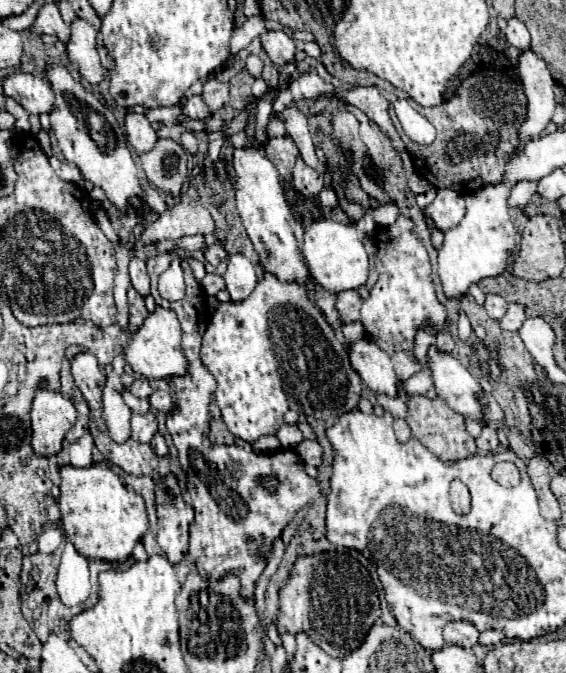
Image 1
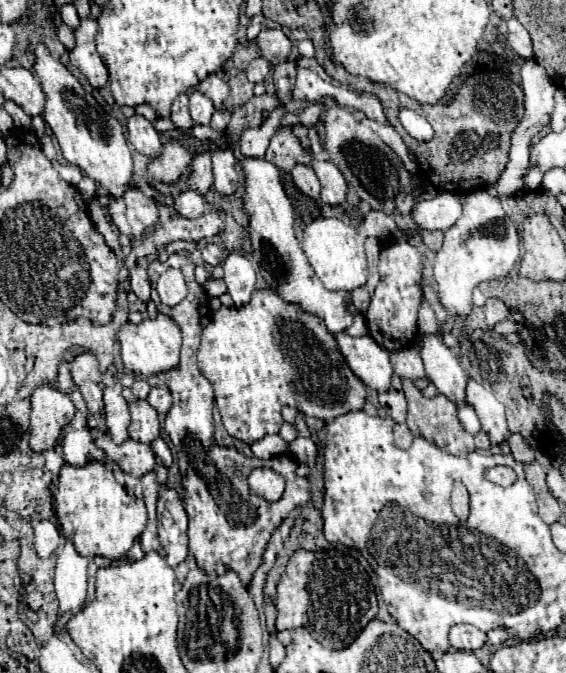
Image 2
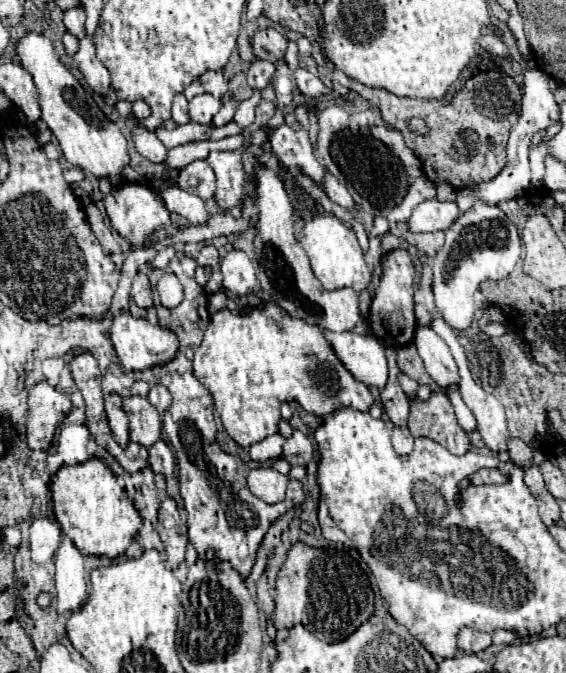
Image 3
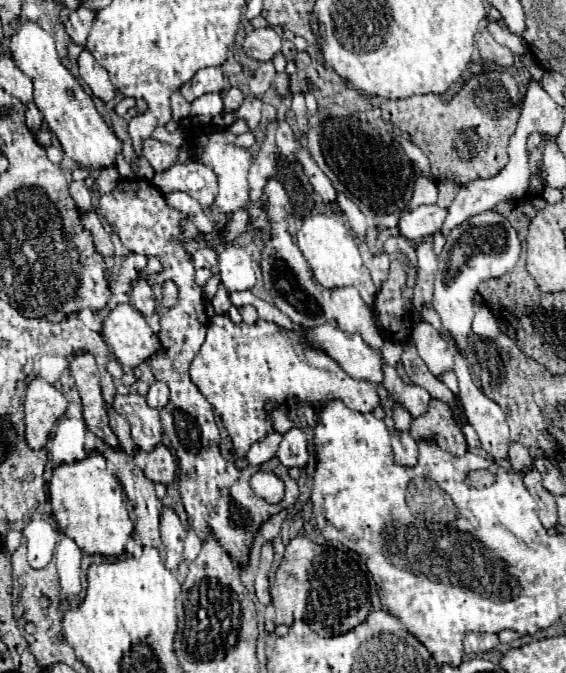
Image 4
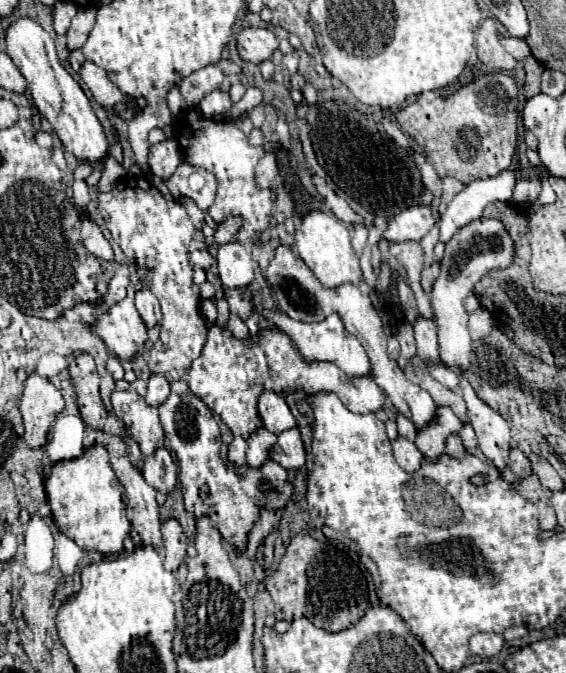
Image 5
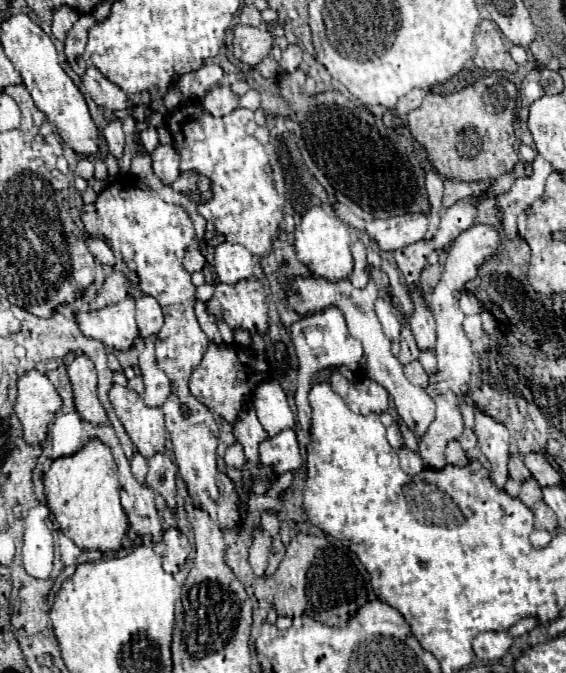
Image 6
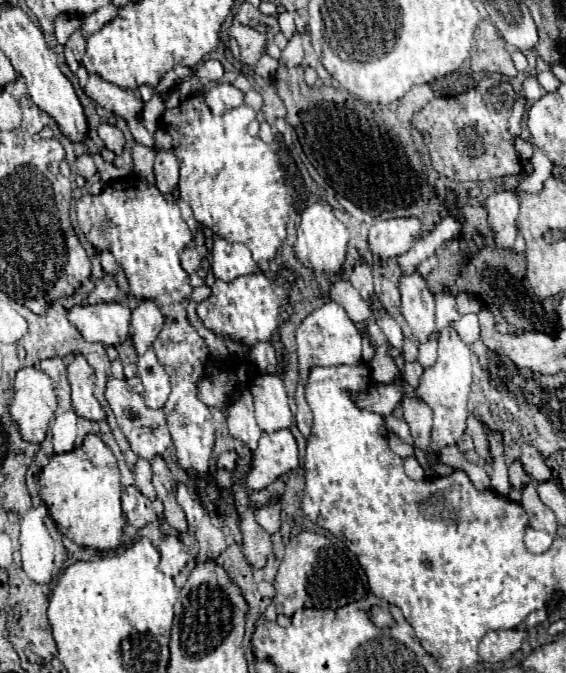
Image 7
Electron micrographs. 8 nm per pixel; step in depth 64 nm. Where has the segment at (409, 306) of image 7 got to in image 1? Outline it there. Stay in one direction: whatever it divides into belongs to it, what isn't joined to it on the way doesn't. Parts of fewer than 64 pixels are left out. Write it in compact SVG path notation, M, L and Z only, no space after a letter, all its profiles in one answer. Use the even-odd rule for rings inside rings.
M432 346L428 350L428 366L432 370L434 376L434 388L438 392L438 396L460 416L470 418L474 422L484 422L484 406L480 404L480 396L484 396L484 388L480 386L480 382L466 370L466 366L462 366L454 356L450 354L440 354L436 350L436 346Z

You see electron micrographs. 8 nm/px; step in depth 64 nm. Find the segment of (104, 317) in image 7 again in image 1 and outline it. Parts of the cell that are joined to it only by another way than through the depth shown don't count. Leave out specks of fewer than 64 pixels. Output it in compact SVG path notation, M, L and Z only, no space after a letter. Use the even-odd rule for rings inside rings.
M156 306L156 310L144 320L142 328L136 334L132 334L124 354L132 370L138 376L144 376L148 380L162 380L162 378L168 380L176 376L186 376L188 372L188 362L186 362L186 356L182 354L180 322L172 310L162 306Z

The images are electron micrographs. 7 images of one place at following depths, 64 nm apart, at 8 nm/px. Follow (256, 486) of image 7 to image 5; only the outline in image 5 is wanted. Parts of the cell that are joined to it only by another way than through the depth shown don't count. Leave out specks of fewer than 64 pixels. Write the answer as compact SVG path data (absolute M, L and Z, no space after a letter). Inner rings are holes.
M290 428L278 434L278 442L270 452L270 458L276 460L286 470L302 468L306 464L306 452L304 452L304 444L298 428Z

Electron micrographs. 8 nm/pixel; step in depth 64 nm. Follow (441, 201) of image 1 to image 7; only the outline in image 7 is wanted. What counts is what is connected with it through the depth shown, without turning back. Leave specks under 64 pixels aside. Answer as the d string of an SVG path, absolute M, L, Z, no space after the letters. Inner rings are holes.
M392 218L392 220L376 220L368 234L368 244L374 256L380 260L388 260L390 256L404 254L412 244L422 236L422 222L418 218Z

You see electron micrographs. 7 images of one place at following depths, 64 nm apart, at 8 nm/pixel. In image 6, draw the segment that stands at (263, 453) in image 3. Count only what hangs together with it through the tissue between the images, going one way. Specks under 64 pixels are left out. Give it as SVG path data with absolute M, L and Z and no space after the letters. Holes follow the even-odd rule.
M250 404L244 408L244 412L240 414L240 420L234 424L234 436L244 446L244 454L248 458L248 462L260 462L258 446L260 446L260 442L268 440L268 434L262 428L262 424L258 422L256 412Z

